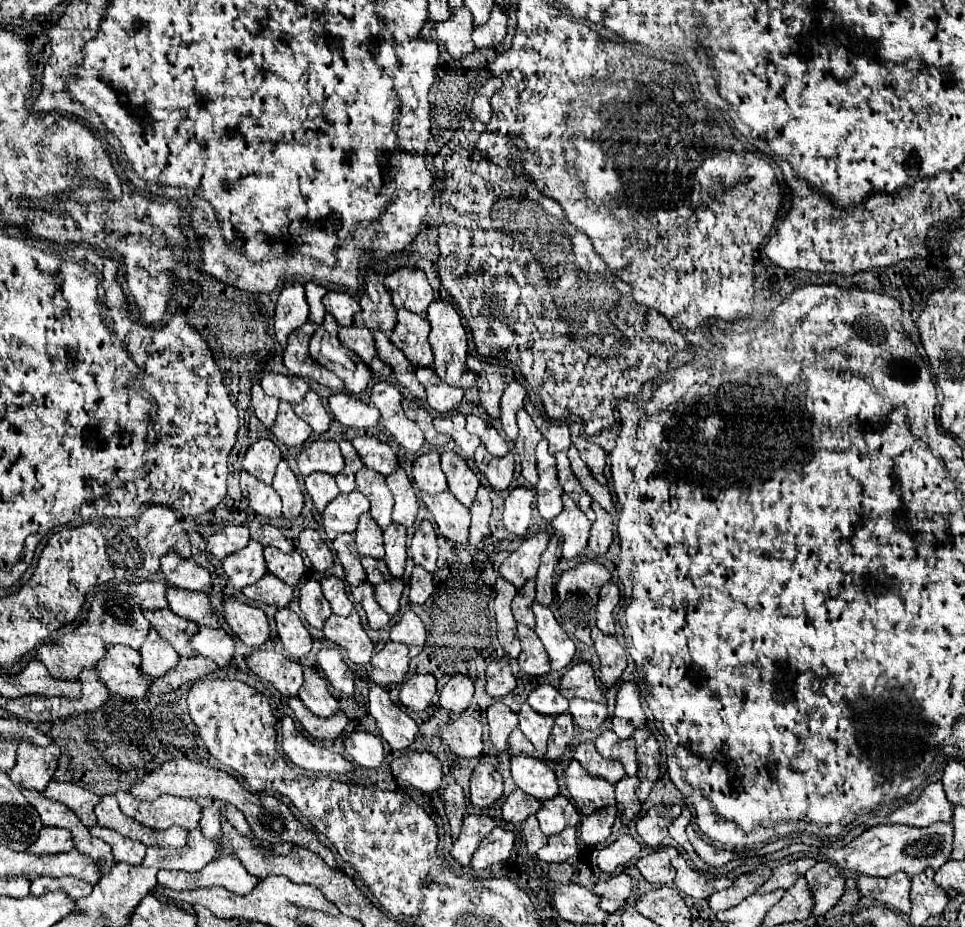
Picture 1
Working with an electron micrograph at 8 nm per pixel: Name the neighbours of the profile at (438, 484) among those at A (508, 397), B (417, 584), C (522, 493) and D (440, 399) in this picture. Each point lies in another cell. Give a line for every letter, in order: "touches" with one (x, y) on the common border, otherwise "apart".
A: apart
B: apart
C: apart
D: apart

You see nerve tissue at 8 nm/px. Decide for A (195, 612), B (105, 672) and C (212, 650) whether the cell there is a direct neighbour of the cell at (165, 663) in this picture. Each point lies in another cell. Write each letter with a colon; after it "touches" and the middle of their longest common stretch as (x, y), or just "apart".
A: apart
B: touches (140, 666)
C: apart

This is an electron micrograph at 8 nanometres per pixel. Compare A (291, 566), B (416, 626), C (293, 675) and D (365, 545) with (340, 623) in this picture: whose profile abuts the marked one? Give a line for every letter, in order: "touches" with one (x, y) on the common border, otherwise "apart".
A: apart
B: apart
C: apart
D: apart

